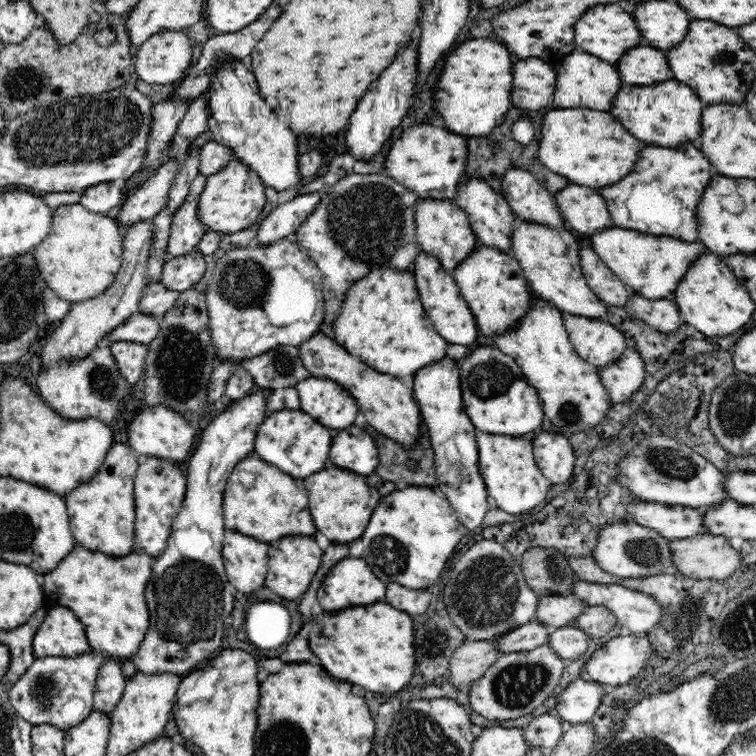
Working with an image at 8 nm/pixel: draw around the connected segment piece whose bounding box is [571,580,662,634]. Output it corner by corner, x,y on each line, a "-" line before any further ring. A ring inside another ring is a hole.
576,580
572,584
571,594
576,595
582,603
587,605
604,606
606,609
610,609
612,614
616,615
618,624
620,626
627,625
633,632
639,632
640,634
650,632
650,628
654,628
654,624
658,624
658,620
662,620
662,611
659,610
658,603
655,602
654,598
622,585

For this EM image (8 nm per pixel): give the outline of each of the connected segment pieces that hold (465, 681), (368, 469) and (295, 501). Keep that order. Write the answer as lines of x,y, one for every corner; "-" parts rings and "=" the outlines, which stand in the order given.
465,641
448,662
452,684
465,691
470,684
485,674
501,655
498,641
=
356,423
334,438
328,462
358,474
372,474
378,466
378,447
372,435
=
253,454
240,460
230,472
223,493
222,512
226,530
241,532
267,544
284,536
315,536
316,534
314,520
308,510
308,492
298,488
298,482
292,476
286,476
282,470
274,468
272,464

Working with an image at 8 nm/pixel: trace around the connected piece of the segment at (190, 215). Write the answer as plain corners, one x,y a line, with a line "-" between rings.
199,172
191,182
186,200
179,205
178,212
173,214
166,260
192,253
204,237
207,228
203,227
198,214
198,198
202,194
204,184
206,177

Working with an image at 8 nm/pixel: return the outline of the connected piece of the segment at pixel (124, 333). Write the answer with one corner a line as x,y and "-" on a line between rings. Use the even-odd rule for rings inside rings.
136,312
120,326
116,326
104,339
109,339
112,343
124,341
148,346
160,330
159,320
160,317

